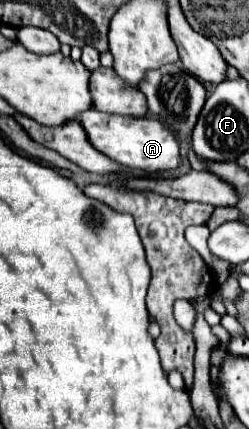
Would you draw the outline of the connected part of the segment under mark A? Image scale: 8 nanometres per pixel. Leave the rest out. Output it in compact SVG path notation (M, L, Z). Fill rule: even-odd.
M91 108L79 114L79 124L85 128L93 148L127 168L139 168L147 174L157 174L163 170L173 170L179 164L179 142L159 120L101 114L99 110Z

